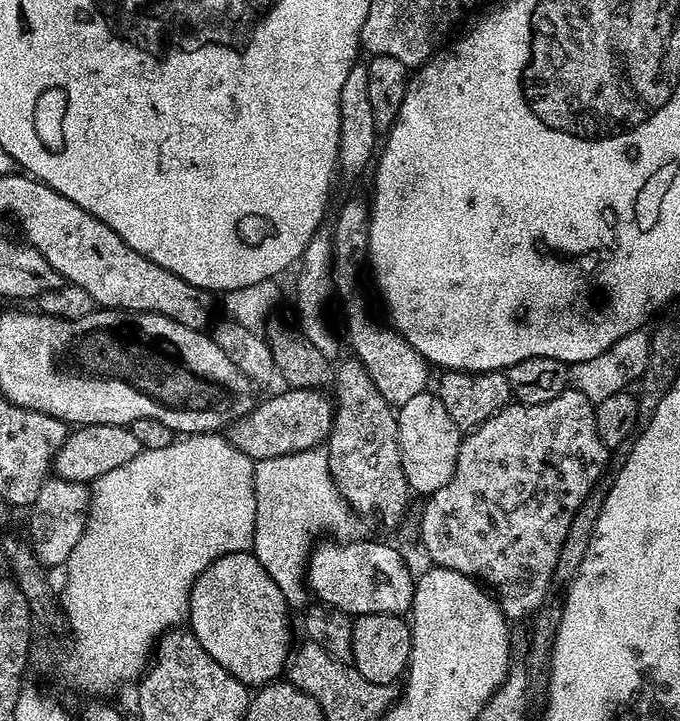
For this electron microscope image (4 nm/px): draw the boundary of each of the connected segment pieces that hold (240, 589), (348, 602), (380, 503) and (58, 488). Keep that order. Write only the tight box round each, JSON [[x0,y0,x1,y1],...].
[[187,552,293,686],[306,538,416,618],[326,358,410,528],[27,478,90,569]]

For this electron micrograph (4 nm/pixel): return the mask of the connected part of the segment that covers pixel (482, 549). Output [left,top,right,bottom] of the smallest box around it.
[420,387,610,621]

